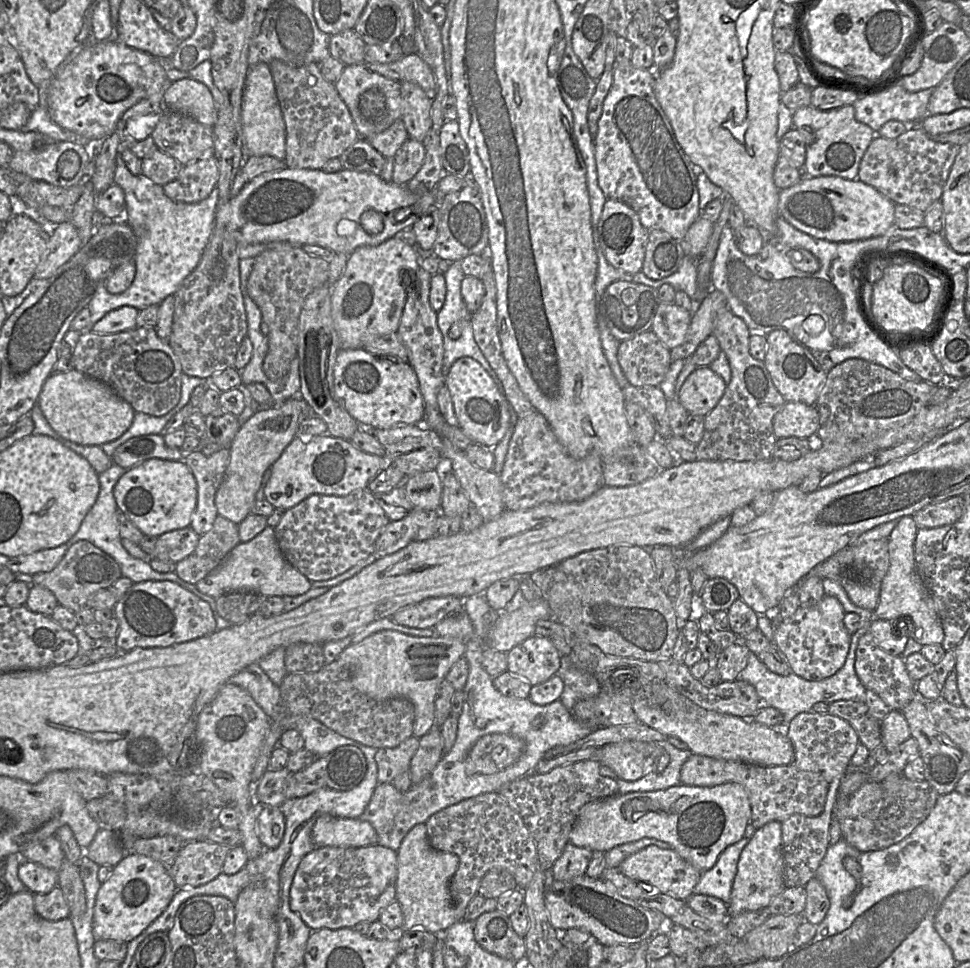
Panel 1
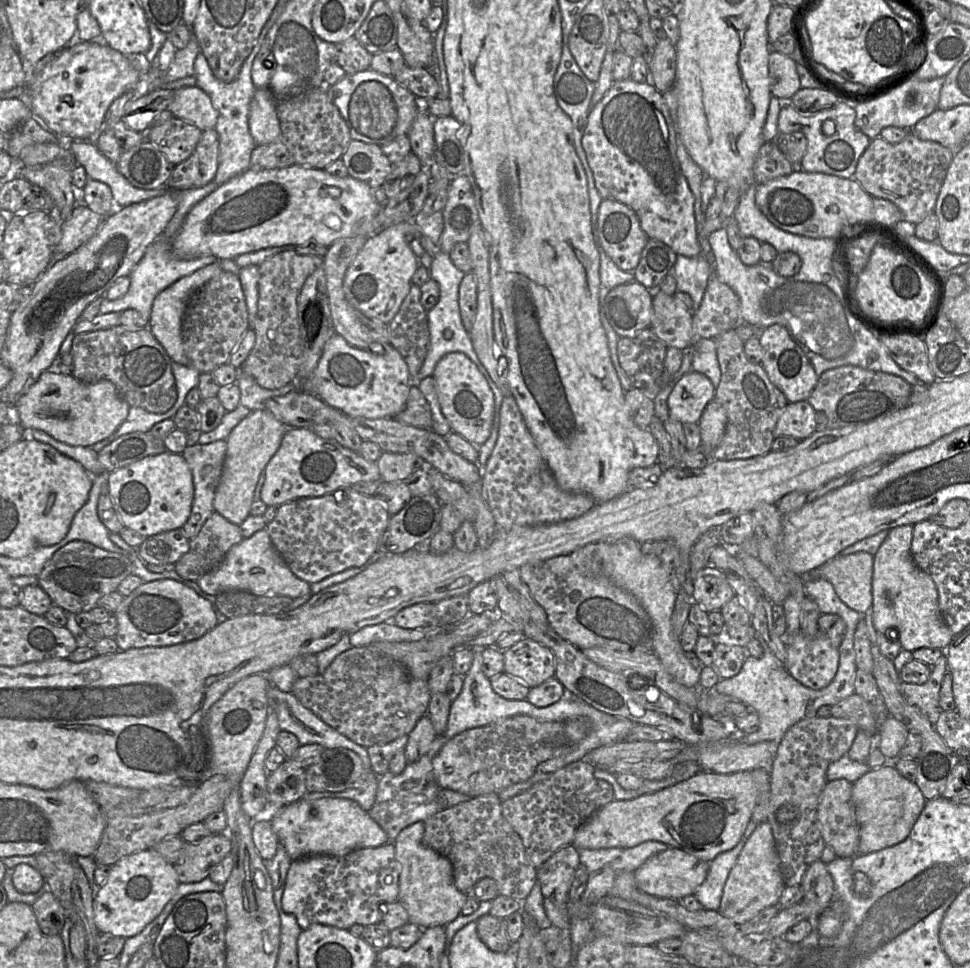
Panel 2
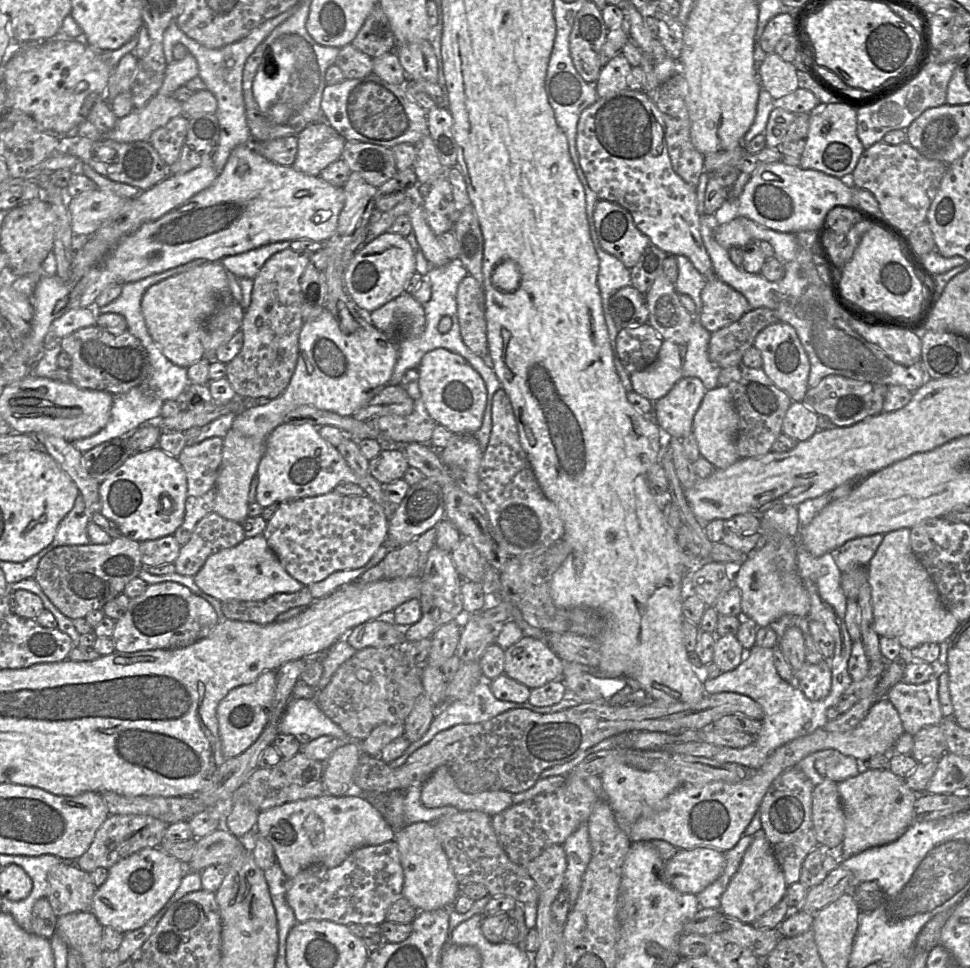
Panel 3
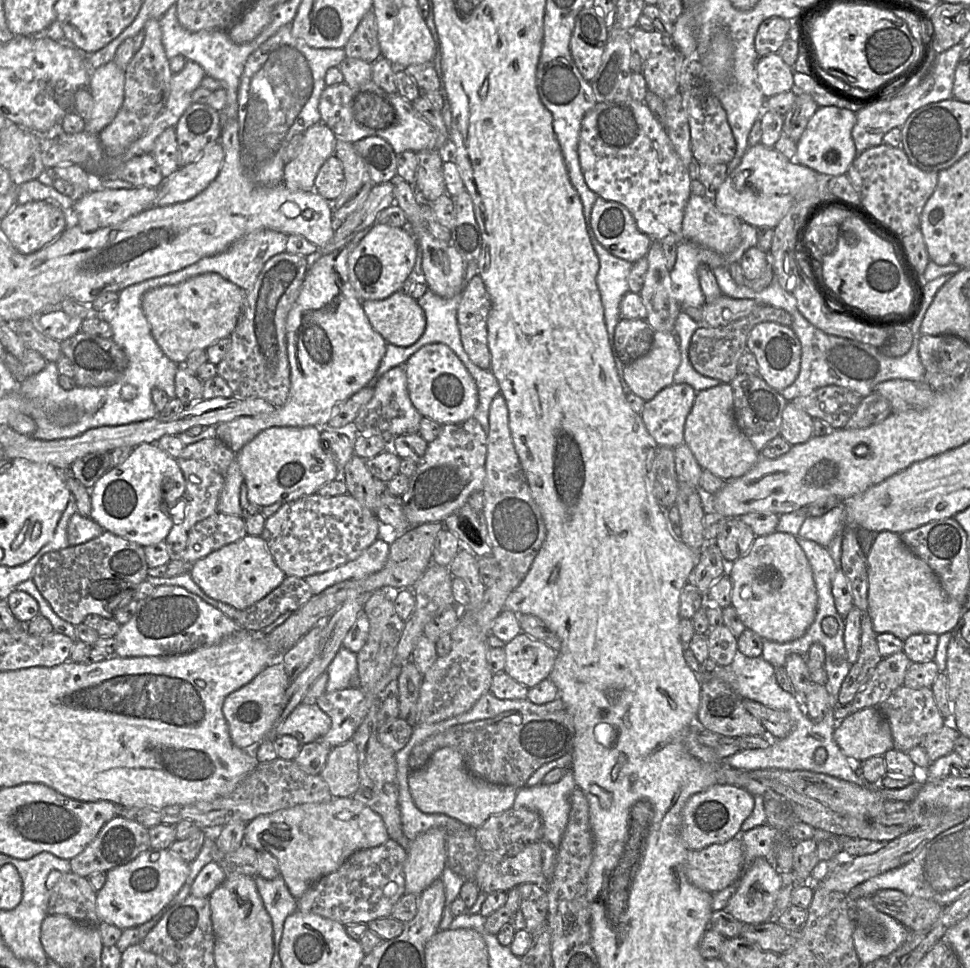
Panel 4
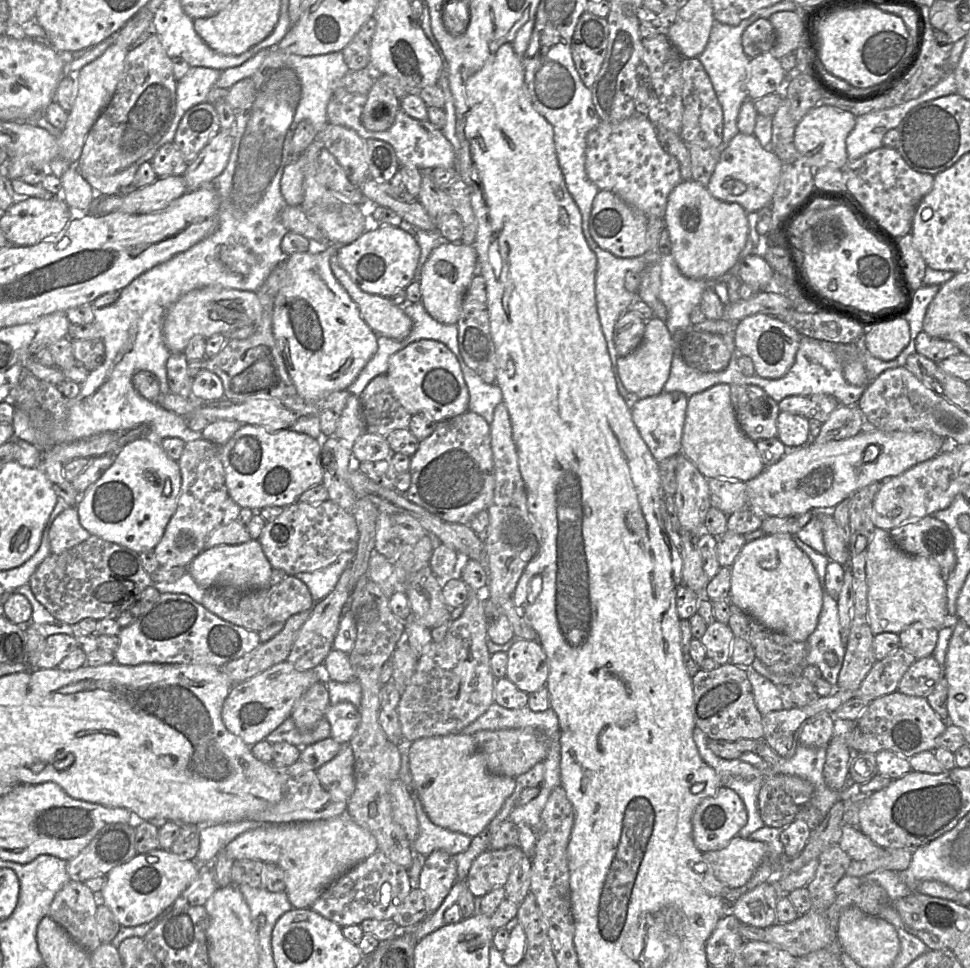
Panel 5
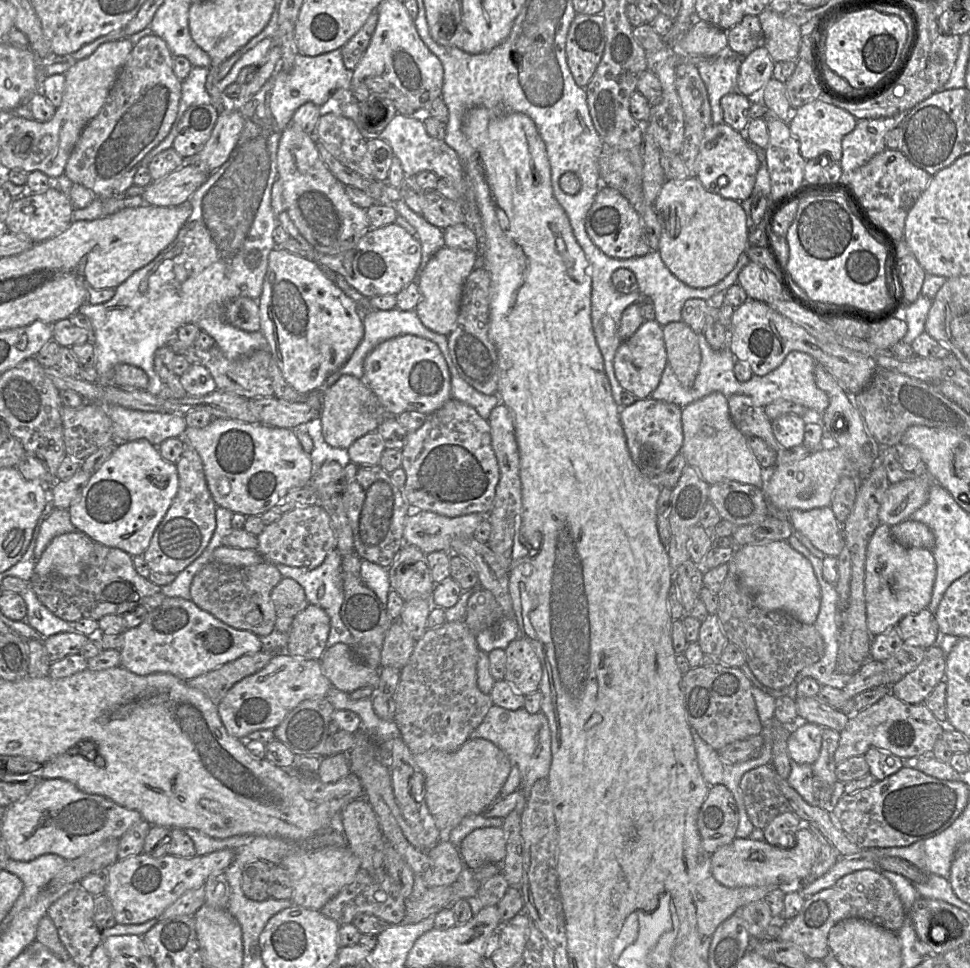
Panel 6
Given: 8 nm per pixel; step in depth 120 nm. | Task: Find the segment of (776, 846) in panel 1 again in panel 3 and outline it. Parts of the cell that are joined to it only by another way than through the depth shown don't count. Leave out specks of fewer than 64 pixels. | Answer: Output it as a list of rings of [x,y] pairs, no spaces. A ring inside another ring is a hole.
[[[759,830],[753,837],[753,842],[746,850],[738,871],[722,895],[720,906],[725,916],[746,924],[752,924],[777,905],[784,898],[788,888],[783,871],[765,833]]]

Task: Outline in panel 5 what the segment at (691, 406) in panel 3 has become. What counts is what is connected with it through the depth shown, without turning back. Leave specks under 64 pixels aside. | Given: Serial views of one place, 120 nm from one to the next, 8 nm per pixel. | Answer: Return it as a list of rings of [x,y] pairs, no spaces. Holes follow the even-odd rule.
[[[661,392],[656,396],[638,399],[631,408],[632,420],[658,463],[682,452],[682,434],[687,402],[688,397],[682,392]]]

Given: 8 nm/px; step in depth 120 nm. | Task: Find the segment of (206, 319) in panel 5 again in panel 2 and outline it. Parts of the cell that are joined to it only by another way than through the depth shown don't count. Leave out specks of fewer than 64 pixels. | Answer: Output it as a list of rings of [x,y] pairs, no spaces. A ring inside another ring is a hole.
[[[219,261],[210,264],[194,273],[182,277],[173,284],[162,290],[154,299],[151,313],[149,315],[148,329],[156,340],[163,346],[170,358],[181,365],[188,365],[188,358],[183,347],[181,326],[191,295],[207,283],[210,279],[217,276],[222,271]]]

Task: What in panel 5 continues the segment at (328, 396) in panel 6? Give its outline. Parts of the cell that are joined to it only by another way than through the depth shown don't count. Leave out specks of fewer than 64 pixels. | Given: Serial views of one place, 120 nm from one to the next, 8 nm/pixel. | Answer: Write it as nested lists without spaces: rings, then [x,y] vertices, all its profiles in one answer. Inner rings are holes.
[[[351,395],[337,422],[336,430],[329,435],[353,444],[365,432],[365,422],[359,396]]]

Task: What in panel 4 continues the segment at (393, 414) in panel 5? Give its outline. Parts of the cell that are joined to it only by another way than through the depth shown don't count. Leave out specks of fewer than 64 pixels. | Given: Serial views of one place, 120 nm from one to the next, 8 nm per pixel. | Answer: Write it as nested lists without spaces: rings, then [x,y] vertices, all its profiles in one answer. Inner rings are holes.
[[[399,365],[381,376],[371,400],[360,409],[353,423],[361,434],[377,435],[390,445],[398,436],[418,434],[422,417],[411,402],[405,367]]]

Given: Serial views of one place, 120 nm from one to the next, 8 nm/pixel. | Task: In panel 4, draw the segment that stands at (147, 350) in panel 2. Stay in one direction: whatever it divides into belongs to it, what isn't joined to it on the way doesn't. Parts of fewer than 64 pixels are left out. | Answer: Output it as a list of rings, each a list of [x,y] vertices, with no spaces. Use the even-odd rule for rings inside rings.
[[[81,331],[61,342],[61,352],[73,363],[75,369],[73,378],[80,387],[110,385],[122,376],[128,365],[127,356],[112,338],[102,338]]]

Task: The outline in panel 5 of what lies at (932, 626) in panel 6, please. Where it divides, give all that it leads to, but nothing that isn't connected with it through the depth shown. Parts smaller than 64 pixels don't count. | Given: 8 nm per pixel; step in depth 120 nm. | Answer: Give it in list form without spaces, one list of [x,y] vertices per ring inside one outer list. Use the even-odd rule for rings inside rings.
[[[915,622],[899,633],[900,647],[917,660],[931,656],[938,641],[939,630]]]

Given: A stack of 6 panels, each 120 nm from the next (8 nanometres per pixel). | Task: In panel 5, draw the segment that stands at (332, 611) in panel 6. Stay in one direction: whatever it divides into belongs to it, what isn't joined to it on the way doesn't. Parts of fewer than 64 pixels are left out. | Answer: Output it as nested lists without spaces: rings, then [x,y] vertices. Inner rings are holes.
[[[355,551],[343,552],[334,563],[325,568],[313,572],[300,572],[294,576],[307,585],[314,602],[319,602],[335,588],[354,555]]]

